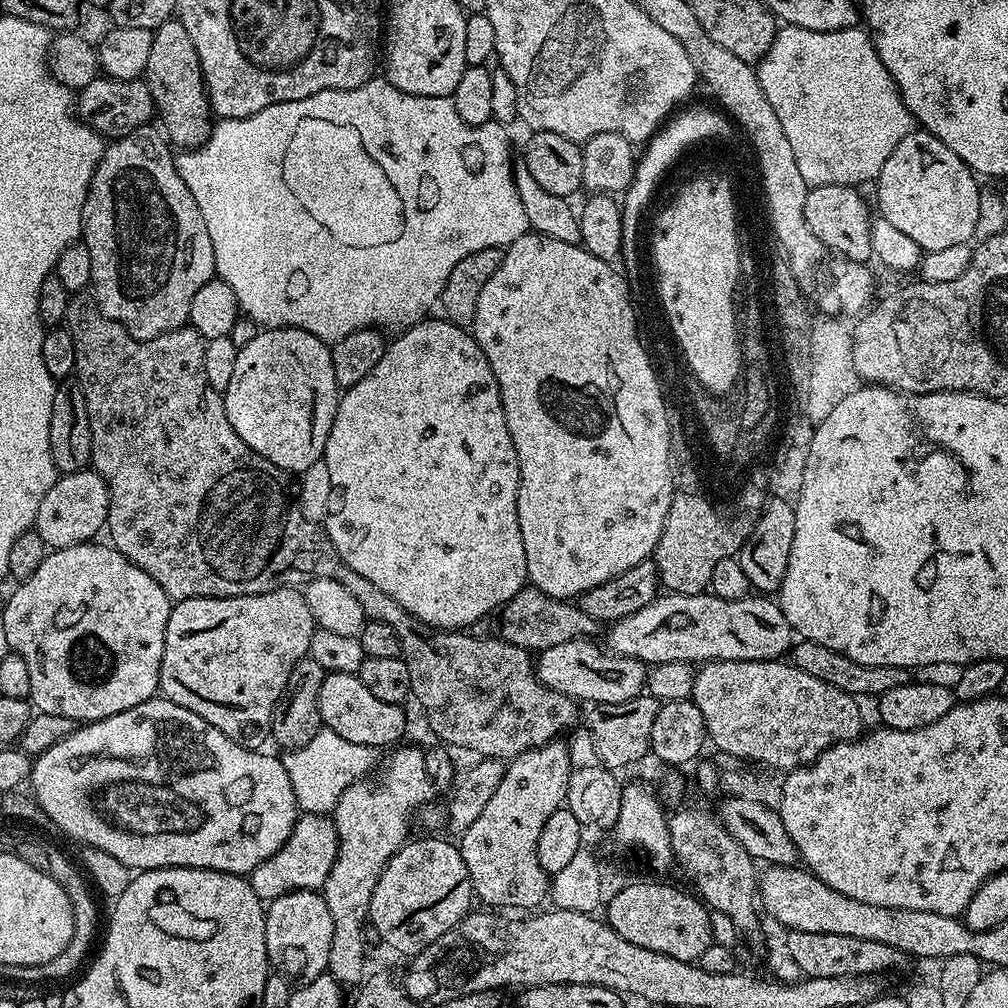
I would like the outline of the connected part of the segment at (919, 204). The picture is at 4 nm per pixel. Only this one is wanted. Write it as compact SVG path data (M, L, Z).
M923 130L906 134L882 166L874 181L879 215L890 226L918 242L924 252L969 243L978 226L981 181L975 172L938 138Z

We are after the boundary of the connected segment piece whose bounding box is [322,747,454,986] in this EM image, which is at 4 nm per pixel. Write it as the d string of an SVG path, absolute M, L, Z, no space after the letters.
M397 747L388 765L379 769L377 780L365 778L356 781L338 798L336 807L330 813L330 819L337 832L337 856L333 868L329 872L322 887L322 895L326 907L330 909L330 918L334 921L334 942L330 942L330 958L327 975L332 976L341 986L356 986L365 979L364 972L364 924L369 923L368 911L370 898L374 894L374 886L378 886L378 878L382 870L390 862L390 858L409 839L408 827L412 824L412 815L419 813L425 806L431 805L440 795L453 787L452 760L443 752L445 749L432 748L427 752L424 748Z

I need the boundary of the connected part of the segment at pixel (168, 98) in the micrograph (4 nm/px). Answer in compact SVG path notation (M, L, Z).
M179 18L162 22L162 26L154 29L152 37L154 43L150 45L150 58L142 79L150 90L155 115L161 120L159 123L167 139L177 149L199 148L208 143L208 136L214 127L214 113L208 101L208 90L204 86L198 50L194 50L194 42Z

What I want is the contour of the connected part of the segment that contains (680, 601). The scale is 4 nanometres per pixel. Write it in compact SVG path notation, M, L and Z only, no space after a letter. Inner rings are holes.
M711 594L657 595L650 606L611 621L607 647L618 656L641 660L649 666L662 662L710 660L779 660L791 649L794 633L779 603L764 594L727 600Z

